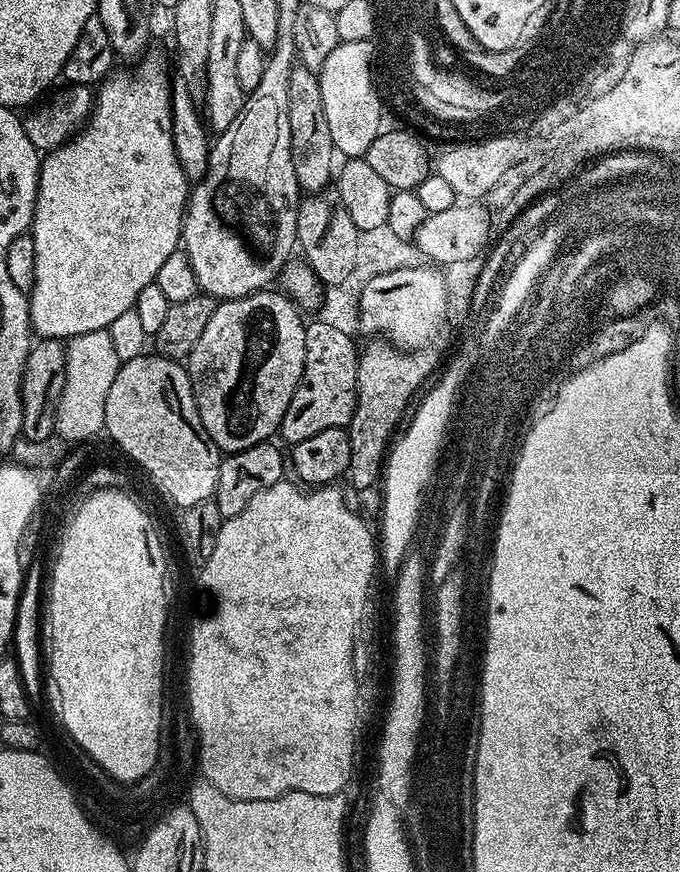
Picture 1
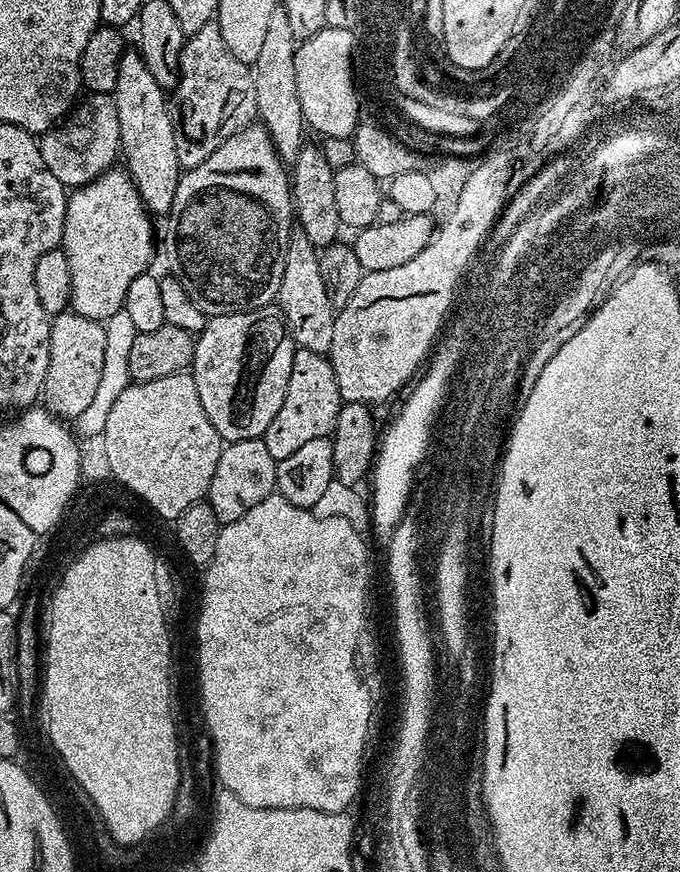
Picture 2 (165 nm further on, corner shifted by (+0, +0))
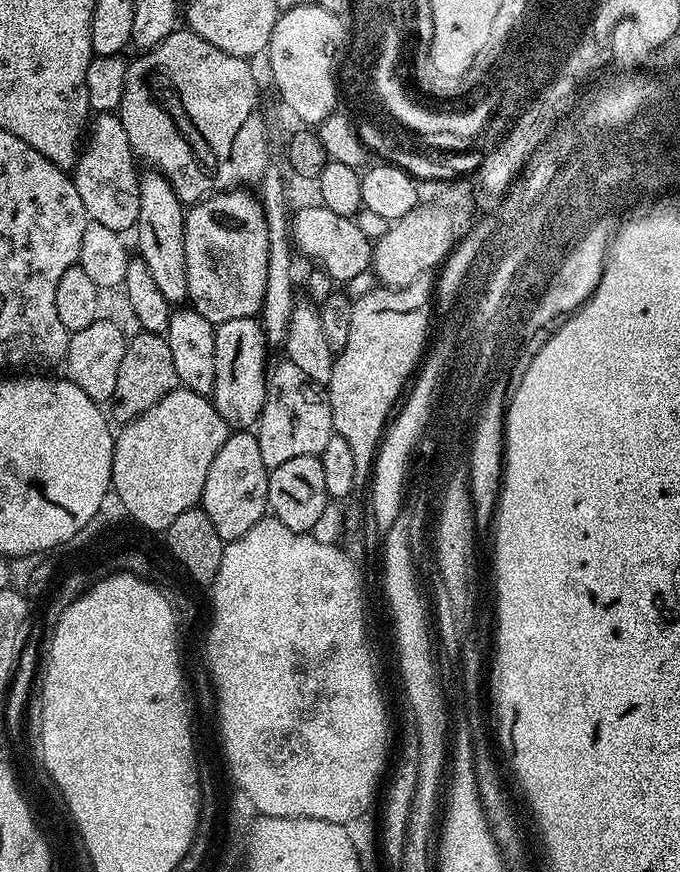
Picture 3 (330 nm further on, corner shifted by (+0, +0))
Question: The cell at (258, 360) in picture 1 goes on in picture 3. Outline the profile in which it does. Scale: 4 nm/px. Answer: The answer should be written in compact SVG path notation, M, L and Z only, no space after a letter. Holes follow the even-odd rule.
M242 317L215 325L215 330L212 405L233 429L251 429L259 421L268 393L270 345L264 327L259 319Z

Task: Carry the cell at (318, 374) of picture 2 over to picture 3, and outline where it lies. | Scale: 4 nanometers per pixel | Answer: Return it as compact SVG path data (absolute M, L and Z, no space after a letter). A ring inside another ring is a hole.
M287 358L281 359L281 364L273 363L268 374L266 402L254 435L258 450L262 450L262 462L270 470L282 466L289 458L302 458L302 454L319 456L334 435L327 391Z

